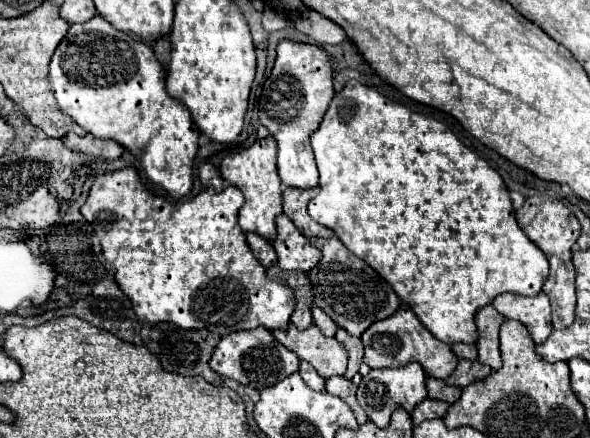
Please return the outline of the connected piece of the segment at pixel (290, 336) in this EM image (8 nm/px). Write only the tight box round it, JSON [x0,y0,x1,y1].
[272,324,346,378]

